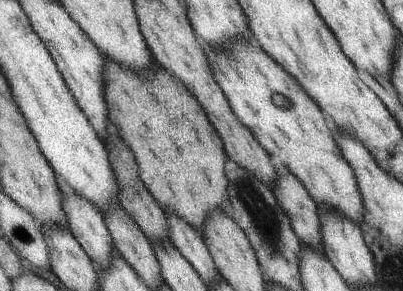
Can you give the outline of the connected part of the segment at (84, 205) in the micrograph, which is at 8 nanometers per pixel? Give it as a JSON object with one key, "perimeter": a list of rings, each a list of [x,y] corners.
{"perimeter":[[[61,192],[61,195],[68,229],[91,258],[97,271],[106,268],[115,249],[103,213],[78,193]]]}

